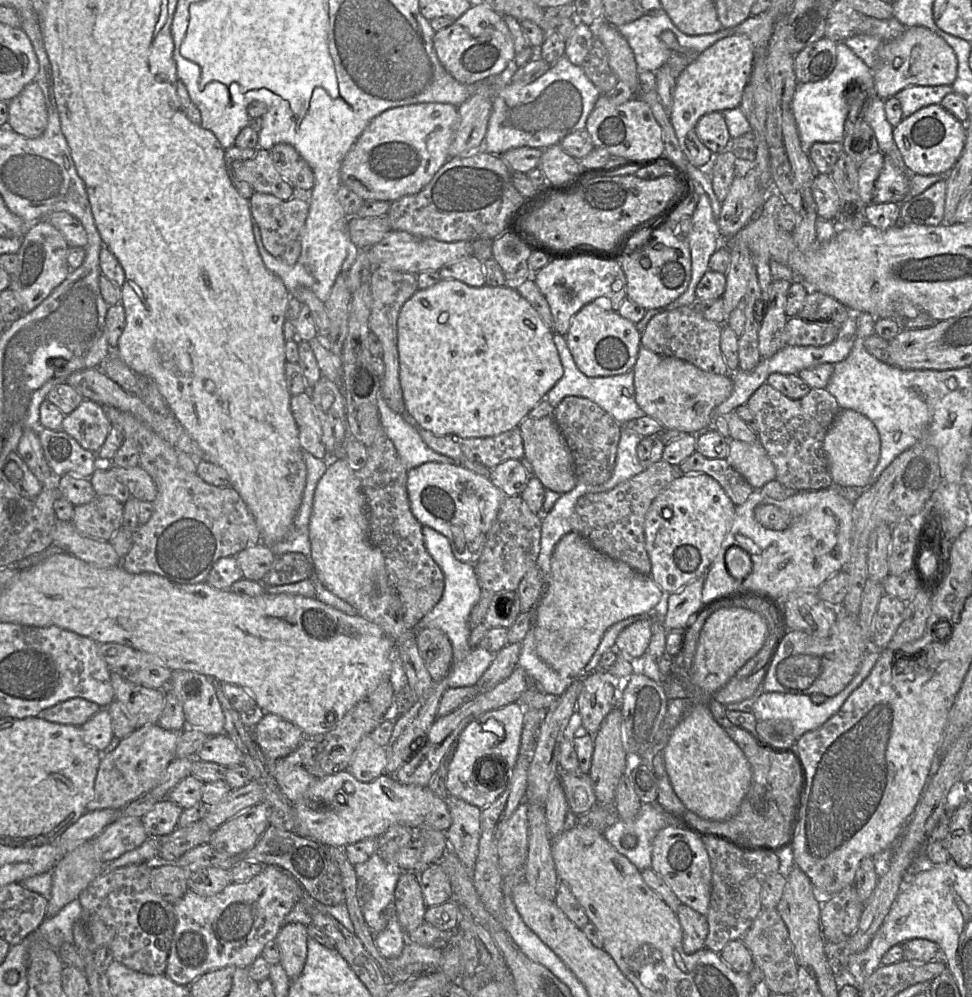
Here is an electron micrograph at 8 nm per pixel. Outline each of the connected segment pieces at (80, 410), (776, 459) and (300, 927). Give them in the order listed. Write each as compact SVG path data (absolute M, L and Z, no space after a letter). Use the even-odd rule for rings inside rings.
M84 399L70 414L64 416L61 429L86 450L97 453L112 428L102 406Z
M768 384L761 385L747 404L758 424L758 440L776 469L776 481L785 489L810 491L834 485L824 451L824 438L841 410L825 388L812 388L800 399L790 399Z
M290 923L281 928L275 939L280 953L280 965L291 981L297 979L304 968L308 938L304 924Z

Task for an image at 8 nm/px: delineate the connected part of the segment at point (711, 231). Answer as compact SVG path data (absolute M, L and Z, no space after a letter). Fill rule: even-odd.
M705 192L699 195L699 201L691 220L692 229L686 237L691 253L691 280L688 287L671 303L655 309L646 309L643 318L635 323L641 334L653 316L681 306L693 305L697 300L697 284L709 270L711 256L722 245L718 219L713 215L710 200Z

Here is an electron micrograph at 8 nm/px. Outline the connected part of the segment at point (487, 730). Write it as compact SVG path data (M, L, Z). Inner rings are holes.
M518 702L491 709L471 720L456 741L454 755L447 771L446 789L449 795L458 797L480 809L492 804L506 790L519 755L524 707ZM490 764L498 767L499 782L495 789L488 789L483 781L489 779Z

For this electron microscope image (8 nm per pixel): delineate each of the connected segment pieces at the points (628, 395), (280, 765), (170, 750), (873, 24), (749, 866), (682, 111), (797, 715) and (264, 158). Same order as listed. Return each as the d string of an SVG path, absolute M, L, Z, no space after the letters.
M554 333L553 340L558 350L561 364L563 366L563 375L546 394L545 398L552 407L556 407L558 403L566 396L579 396L588 398L589 400L598 404L601 408L612 415L612 417L621 426L623 426L629 420L640 418L646 415L635 401L633 370L612 376L586 376L578 369L575 362L573 361L573 357L567 346L565 336L559 333Z
M284 758L269 762L269 773L290 803L299 800L315 780L305 767L285 763Z
M156 723L137 728L120 740L111 753L101 758L94 783L94 795L87 803L86 811L121 809L148 793L160 780L168 765L176 759L180 734L181 732L165 730Z
M863 16L860 34L843 41L871 70L878 64L878 51L882 45L899 37L906 27L895 17L879 20Z
M701 838L711 865L711 894L708 914L708 934L705 949L721 953L727 943L741 940L762 910L760 893L768 875L783 874L782 857L769 852L748 851L727 840Z
M734 34L716 41L701 52L680 73L671 109L670 122L687 160L695 167L708 166L715 155L698 138L695 127L705 114L739 107L754 63L754 46L744 34Z
M868 648L861 665L850 683L838 694L827 699L822 704L815 704L810 695L791 694L781 692L764 692L755 702L752 713L757 721L778 720L791 725L795 739L799 739L806 732L819 728L827 722L841 708L843 703L868 677L883 649Z
M256 148L256 154L251 159L234 161L231 177L233 180L247 182L255 192L271 194L282 200L293 199L293 187L281 177L268 150Z

